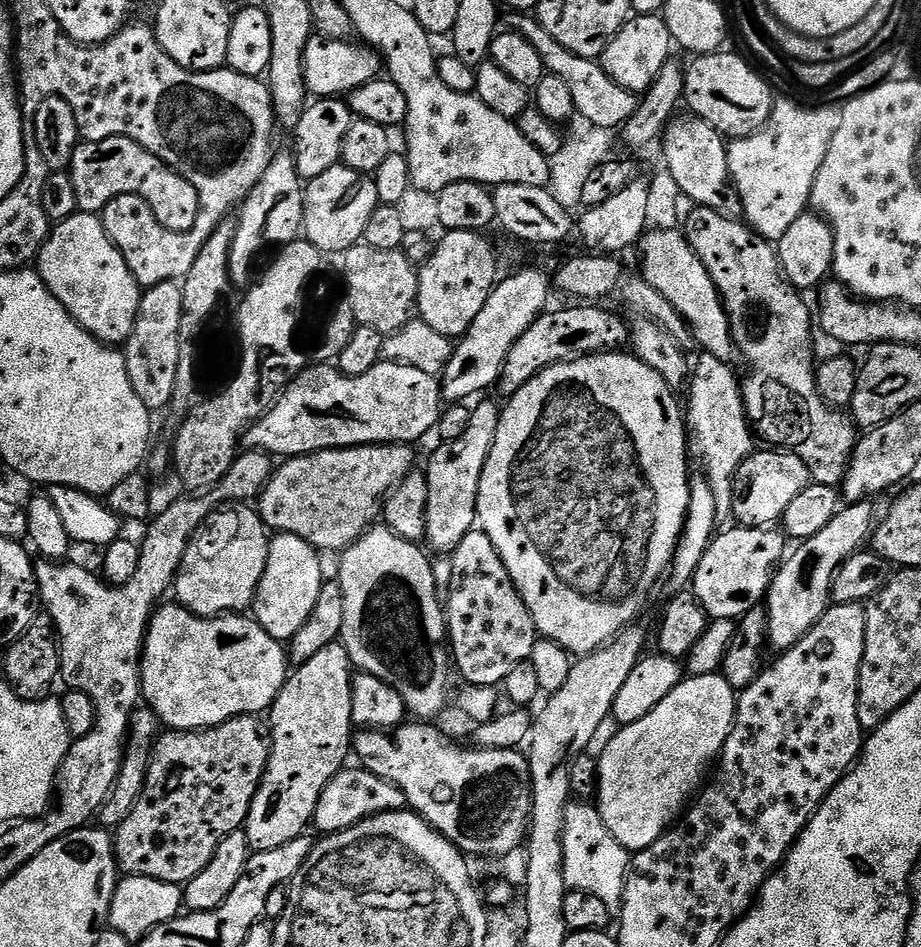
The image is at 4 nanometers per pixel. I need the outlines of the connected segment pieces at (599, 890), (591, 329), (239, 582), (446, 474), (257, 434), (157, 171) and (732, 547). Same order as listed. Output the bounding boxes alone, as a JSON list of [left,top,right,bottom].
[[564,802,630,914],[498,302,629,398],[174,502,269,616],[424,399,501,554],[244,362,442,458],[70,136,200,232],[690,526,786,621]]

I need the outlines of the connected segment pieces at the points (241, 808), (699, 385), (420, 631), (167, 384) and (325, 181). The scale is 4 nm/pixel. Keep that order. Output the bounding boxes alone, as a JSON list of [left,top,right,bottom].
[[114,715,271,886],[686,351,754,520],[338,526,454,722],[122,280,183,410],[303,166,379,254]]

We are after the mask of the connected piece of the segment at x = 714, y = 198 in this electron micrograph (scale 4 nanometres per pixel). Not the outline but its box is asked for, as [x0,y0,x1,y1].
[663,114,744,220]

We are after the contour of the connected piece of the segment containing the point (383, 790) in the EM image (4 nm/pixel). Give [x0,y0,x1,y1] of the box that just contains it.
[312,766,408,834]

